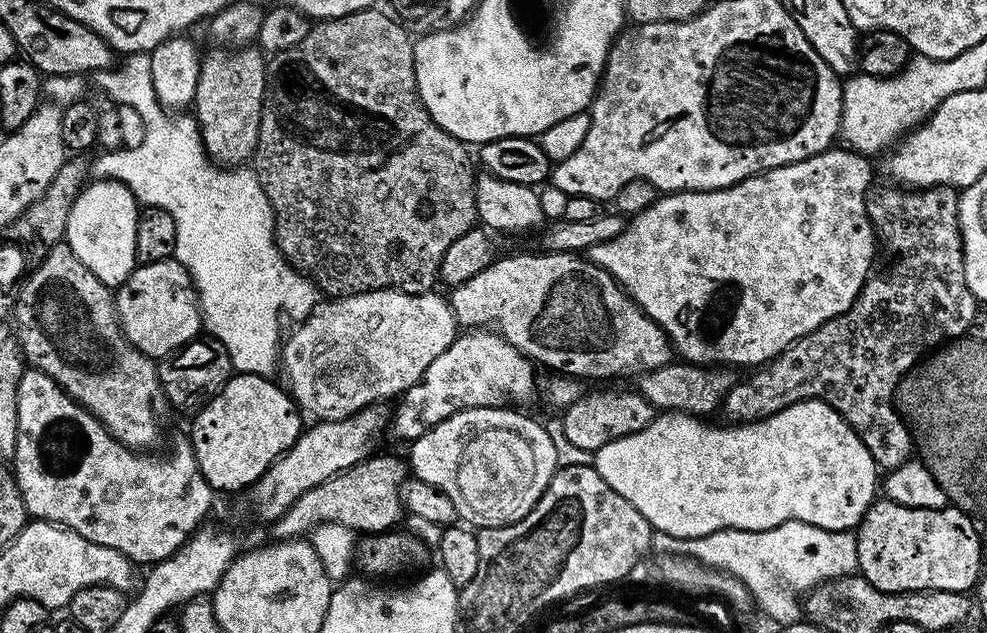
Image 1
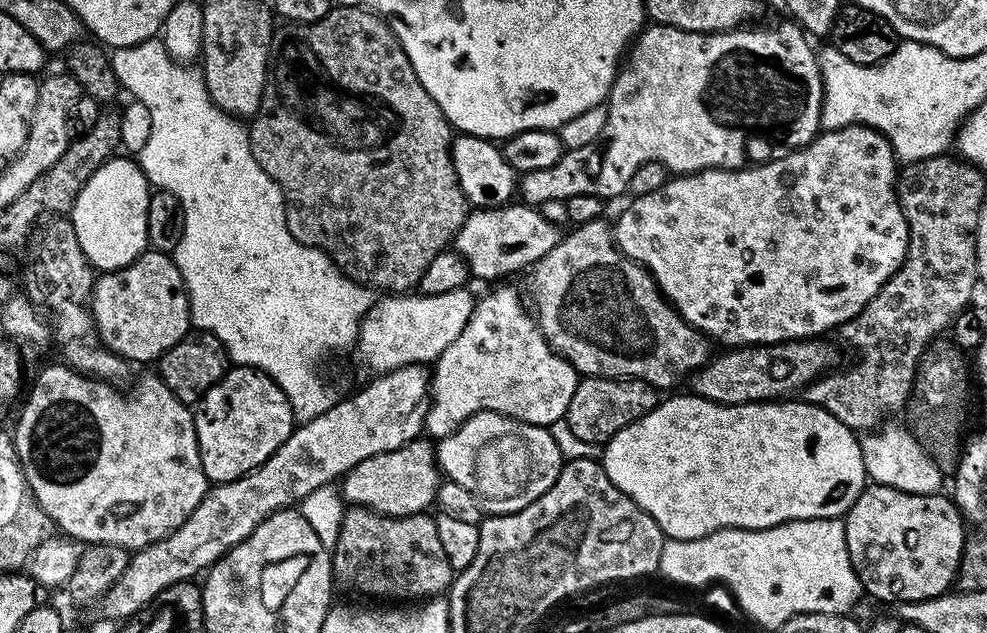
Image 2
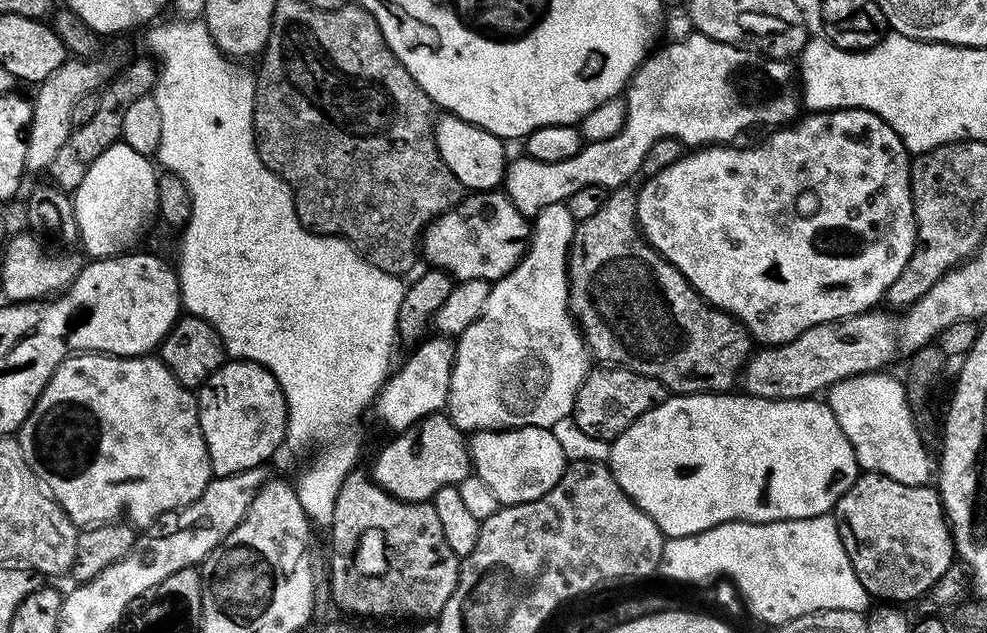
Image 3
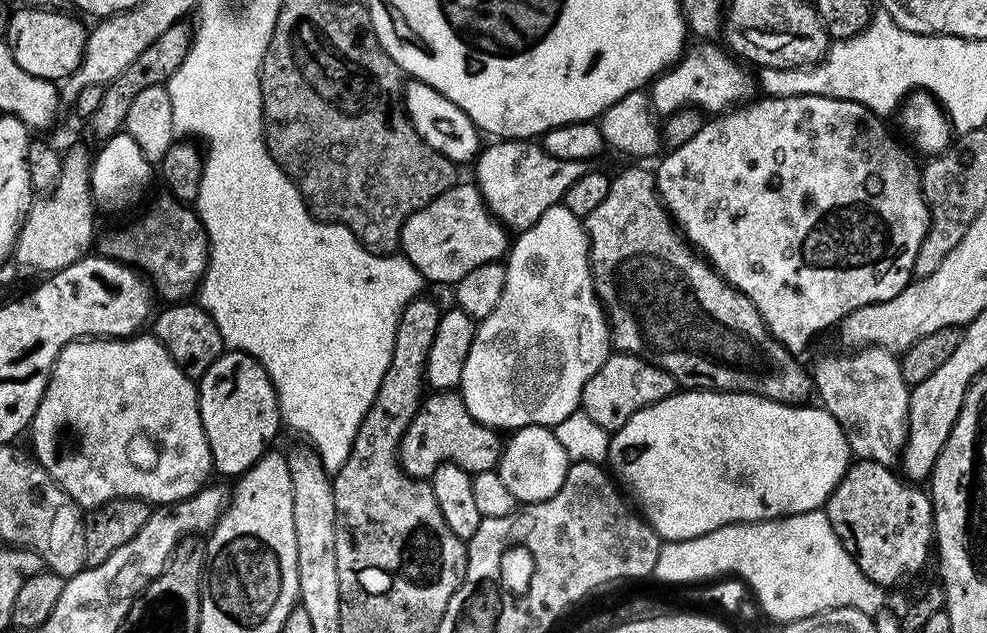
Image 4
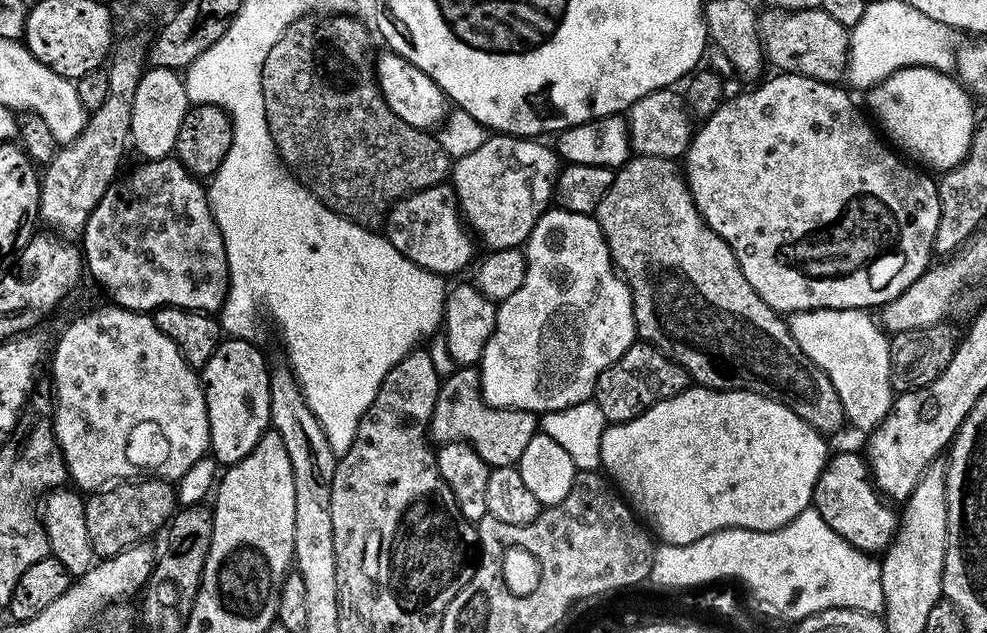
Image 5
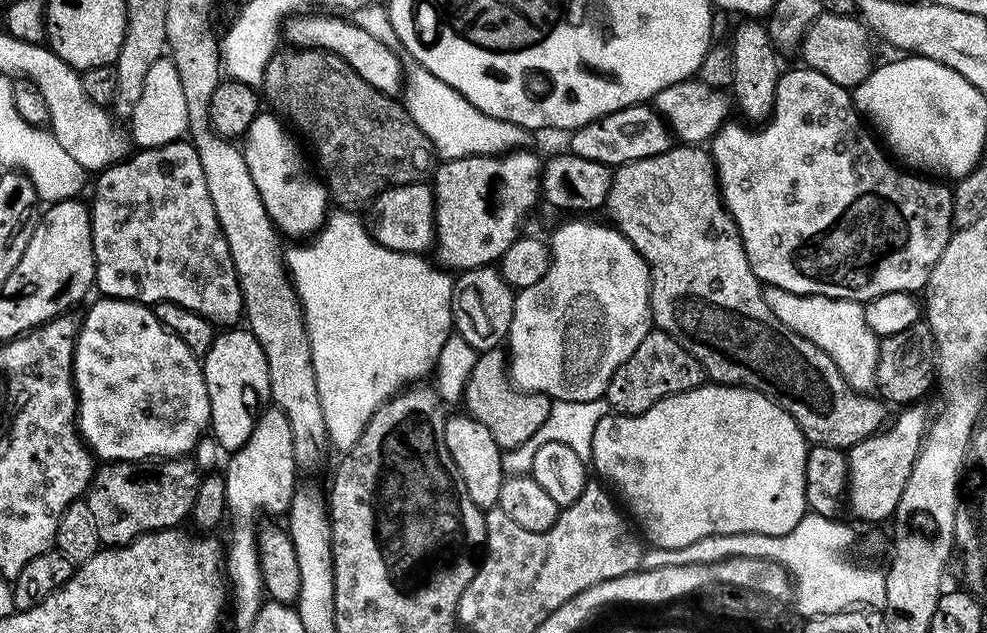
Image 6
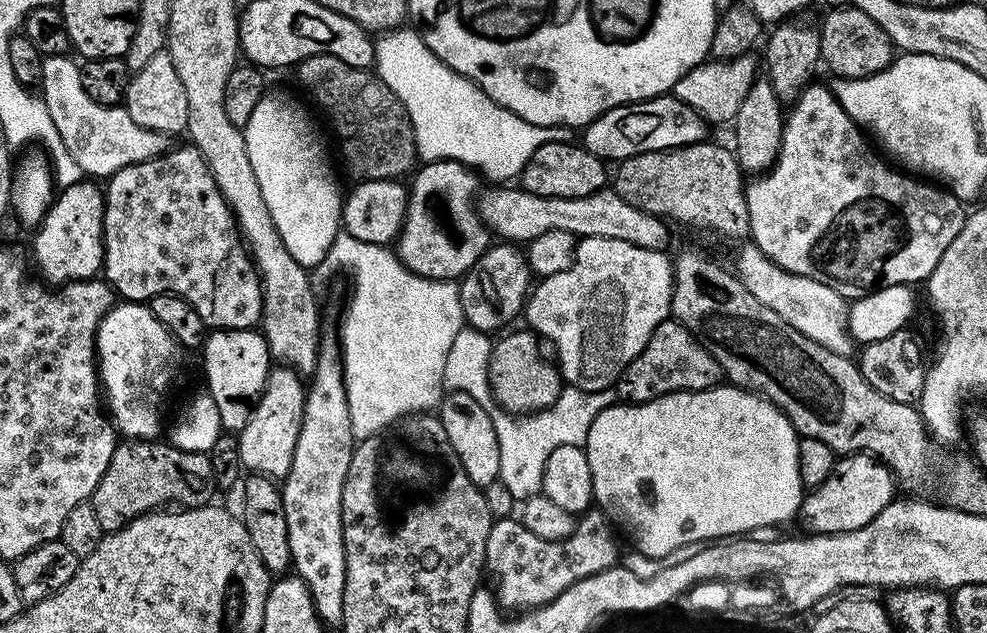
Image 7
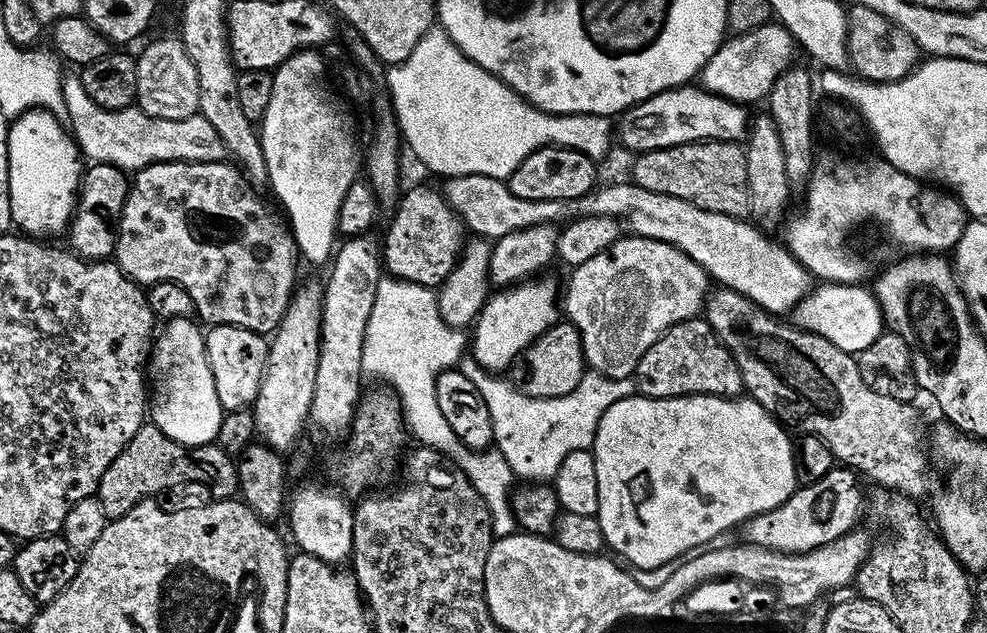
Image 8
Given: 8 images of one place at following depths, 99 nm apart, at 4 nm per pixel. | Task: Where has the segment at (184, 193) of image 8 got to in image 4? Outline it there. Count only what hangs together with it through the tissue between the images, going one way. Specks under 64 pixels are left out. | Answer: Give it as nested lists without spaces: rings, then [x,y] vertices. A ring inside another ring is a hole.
[[[167,194],[161,195],[161,200],[156,200],[144,212],[141,220],[128,224],[125,228],[116,228],[108,232],[98,240],[99,255],[109,256],[111,260],[117,260],[128,264],[137,272],[143,274],[148,283],[152,285],[155,295],[164,299],[164,302],[184,302],[188,296],[197,291],[201,280],[204,279],[208,269],[208,236],[204,233],[204,227],[200,221],[200,215],[196,213],[195,207],[176,200]]]

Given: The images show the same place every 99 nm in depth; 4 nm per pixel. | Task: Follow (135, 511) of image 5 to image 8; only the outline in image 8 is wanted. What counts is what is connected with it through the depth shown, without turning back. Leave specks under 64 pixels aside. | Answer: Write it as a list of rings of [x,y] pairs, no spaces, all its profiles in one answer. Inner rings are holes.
[[[146,422],[138,434],[130,438],[122,454],[106,466],[106,474],[102,474],[95,496],[102,502],[102,510],[106,510],[109,520],[117,520],[144,500],[159,497],[159,492],[176,488],[179,484],[209,484],[215,499],[227,500],[238,488],[236,460],[215,442],[187,448],[185,444],[174,442],[174,438],[166,438],[156,424]]]

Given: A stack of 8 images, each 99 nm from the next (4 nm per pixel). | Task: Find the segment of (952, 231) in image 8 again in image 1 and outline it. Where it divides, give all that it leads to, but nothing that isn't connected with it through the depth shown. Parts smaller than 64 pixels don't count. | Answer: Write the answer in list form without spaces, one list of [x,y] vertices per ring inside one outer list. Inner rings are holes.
[[[833,146],[810,158],[802,158],[802,162],[771,168],[729,188],[709,192],[670,192],[657,195],[653,204],[646,206],[646,210],[642,210],[625,223],[618,238],[587,249],[587,259],[598,267],[605,268],[628,293],[629,298],[668,335],[675,355],[681,361],[705,366],[767,365],[798,338],[818,330],[818,326],[822,326],[830,318],[850,310],[850,306],[856,303],[862,286],[874,271],[874,265],[878,260],[878,237],[876,229],[872,227],[872,219],[868,217],[867,198],[874,184],[872,164],[868,160],[871,159],[867,155],[847,146],[841,148]]]

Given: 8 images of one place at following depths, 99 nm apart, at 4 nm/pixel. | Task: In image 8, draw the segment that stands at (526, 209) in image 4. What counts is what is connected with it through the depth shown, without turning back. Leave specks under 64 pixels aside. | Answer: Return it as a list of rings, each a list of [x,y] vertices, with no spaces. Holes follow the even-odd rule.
[[[412,188],[401,195],[388,224],[382,244],[382,264],[389,277],[408,280],[435,289],[454,270],[460,249],[466,239],[466,229],[456,211],[444,200],[443,191],[432,188]]]

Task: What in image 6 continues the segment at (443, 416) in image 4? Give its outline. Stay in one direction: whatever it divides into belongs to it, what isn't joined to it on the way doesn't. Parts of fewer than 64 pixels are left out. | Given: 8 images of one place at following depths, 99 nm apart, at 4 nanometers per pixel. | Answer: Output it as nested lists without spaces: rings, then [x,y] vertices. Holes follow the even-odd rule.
[[[491,348],[489,352],[477,355],[474,370],[470,370],[468,384],[462,397],[463,411],[472,416],[490,434],[494,434],[494,442],[498,442],[501,450],[522,446],[538,430],[542,430],[542,422],[550,418],[550,410],[554,401],[537,392],[522,392],[512,387],[508,375],[508,362],[500,348]]]

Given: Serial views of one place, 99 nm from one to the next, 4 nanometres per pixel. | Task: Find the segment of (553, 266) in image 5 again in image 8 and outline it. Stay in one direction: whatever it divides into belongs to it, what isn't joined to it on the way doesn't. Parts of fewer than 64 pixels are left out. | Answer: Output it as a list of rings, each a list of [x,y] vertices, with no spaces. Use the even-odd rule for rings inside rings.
[[[621,235],[609,248],[586,258],[586,262],[571,269],[572,277],[562,288],[562,312],[567,323],[573,324],[580,335],[585,365],[599,376],[626,378],[635,373],[638,362],[654,342],[670,326],[693,319],[703,309],[709,295],[710,277],[682,250],[666,242],[651,240],[645,236]]]

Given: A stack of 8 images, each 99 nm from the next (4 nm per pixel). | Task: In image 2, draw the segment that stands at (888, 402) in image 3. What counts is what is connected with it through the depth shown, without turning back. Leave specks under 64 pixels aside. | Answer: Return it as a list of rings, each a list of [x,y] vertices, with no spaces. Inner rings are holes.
[[[885,423],[867,433],[860,440],[862,462],[867,479],[874,484],[894,486],[894,490],[906,490],[906,494],[936,494],[941,491],[942,473],[939,466],[922,450],[922,446],[908,433],[903,423]]]

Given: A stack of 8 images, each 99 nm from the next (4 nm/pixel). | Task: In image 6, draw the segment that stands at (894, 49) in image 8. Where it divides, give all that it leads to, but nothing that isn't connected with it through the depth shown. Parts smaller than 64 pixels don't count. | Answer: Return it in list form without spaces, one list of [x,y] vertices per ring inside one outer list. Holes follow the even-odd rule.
[[[824,11],[808,27],[798,52],[804,55],[803,63],[807,67],[818,70],[818,74],[826,74],[826,78],[830,78],[830,82],[838,82],[838,86],[854,90],[863,80],[868,79],[874,67],[871,39],[870,29],[863,19]]]

